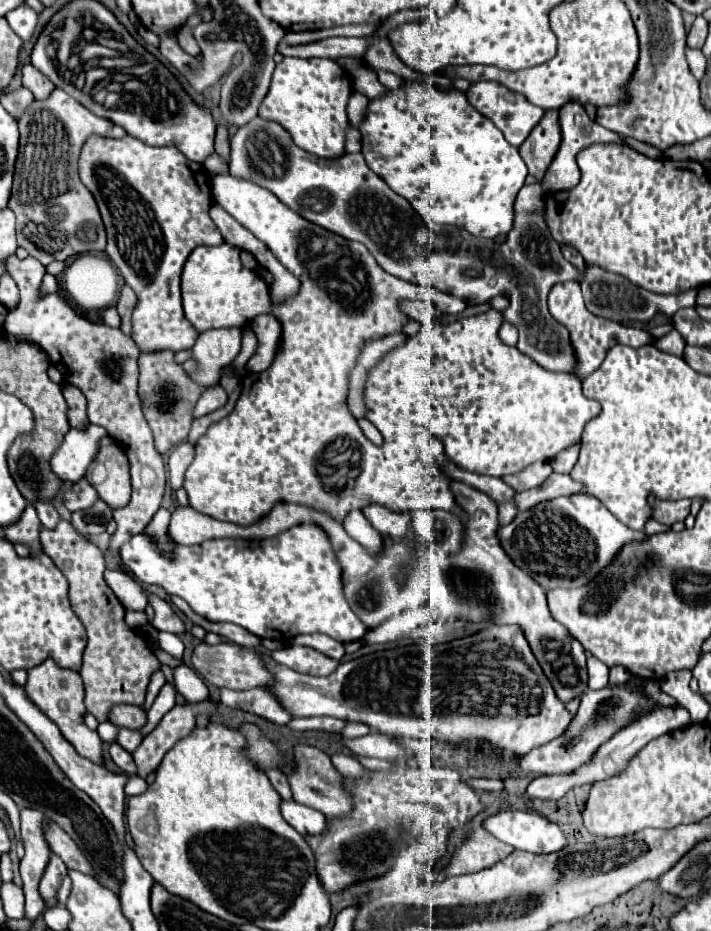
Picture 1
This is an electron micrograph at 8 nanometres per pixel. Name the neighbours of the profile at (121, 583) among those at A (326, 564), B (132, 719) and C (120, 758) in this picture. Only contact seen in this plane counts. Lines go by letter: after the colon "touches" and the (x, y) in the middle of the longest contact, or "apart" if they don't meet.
A: touches (134, 576)
B: apart
C: apart

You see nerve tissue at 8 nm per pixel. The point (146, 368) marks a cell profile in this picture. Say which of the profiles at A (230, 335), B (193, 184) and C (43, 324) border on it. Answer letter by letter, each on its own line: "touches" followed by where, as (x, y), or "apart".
A: touches (193, 381)
B: touches (158, 352)
C: touches (147, 422)

